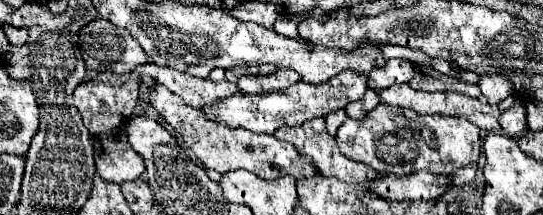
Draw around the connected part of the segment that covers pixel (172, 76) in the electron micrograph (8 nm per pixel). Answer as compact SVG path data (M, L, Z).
M144 64L144 72L152 72L152 76L162 86L168 86L170 92L178 94L192 108L200 108L204 106L204 102L216 102L216 98L224 98L228 94L240 92L238 86L228 80L222 80L222 82L212 82L208 78L202 80L202 78L180 74L172 68L160 68L154 64Z

